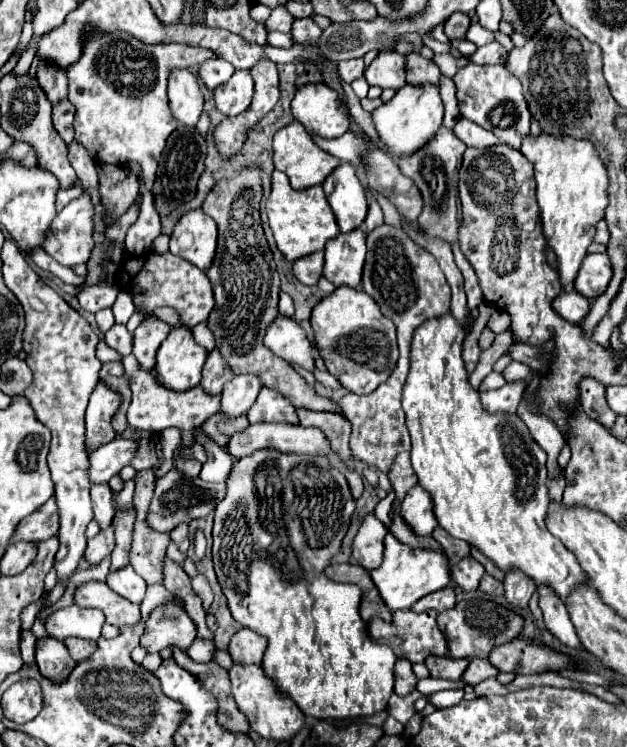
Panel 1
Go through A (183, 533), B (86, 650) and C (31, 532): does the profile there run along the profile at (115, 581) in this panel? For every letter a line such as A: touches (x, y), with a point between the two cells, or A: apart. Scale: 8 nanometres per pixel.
A: apart
B: apart
C: apart

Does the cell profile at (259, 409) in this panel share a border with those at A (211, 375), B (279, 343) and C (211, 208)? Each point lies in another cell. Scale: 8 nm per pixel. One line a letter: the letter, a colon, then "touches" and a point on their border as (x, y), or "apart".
A: apart
B: apart
C: touches (281, 396)

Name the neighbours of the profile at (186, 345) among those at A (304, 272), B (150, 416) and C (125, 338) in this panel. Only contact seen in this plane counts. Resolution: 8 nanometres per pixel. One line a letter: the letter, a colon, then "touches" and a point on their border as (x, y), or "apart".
A: apart
B: touches (170, 389)
C: apart

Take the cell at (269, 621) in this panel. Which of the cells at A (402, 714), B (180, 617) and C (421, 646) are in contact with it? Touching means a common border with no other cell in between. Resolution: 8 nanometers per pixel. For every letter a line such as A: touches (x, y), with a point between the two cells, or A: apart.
A: touches (389, 699)
B: apart
C: touches (380, 642)

